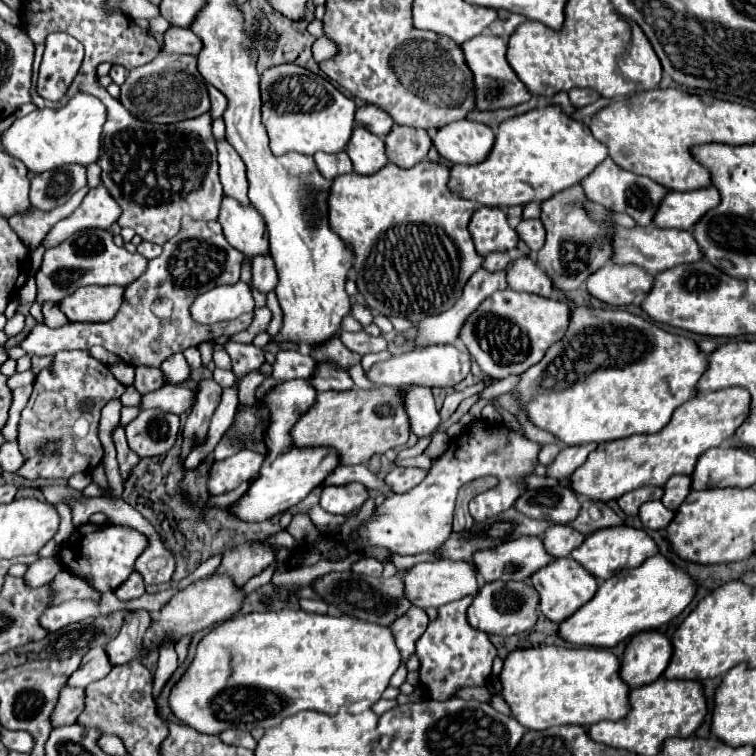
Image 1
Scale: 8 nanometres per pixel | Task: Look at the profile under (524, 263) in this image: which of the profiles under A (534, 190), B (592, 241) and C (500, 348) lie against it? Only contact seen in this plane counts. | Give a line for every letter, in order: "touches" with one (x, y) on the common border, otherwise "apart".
A: apart
B: touches (544, 273)
C: touches (530, 292)

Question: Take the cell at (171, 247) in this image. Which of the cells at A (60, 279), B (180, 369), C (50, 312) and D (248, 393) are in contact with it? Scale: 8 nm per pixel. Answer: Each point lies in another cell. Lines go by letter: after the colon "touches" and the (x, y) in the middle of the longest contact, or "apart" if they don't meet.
A: touches (138, 277)
B: touches (170, 355)
C: touches (55, 327)
D: apart

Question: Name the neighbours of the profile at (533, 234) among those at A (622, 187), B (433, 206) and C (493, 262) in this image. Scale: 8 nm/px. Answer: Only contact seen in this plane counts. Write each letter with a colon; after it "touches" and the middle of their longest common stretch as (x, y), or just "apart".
A: apart
B: apart
C: apart

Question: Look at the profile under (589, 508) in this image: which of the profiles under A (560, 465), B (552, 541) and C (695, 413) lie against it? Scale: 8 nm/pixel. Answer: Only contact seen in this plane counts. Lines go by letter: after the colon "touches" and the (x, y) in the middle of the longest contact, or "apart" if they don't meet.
A: apart
B: touches (577, 530)
C: touches (595, 500)

